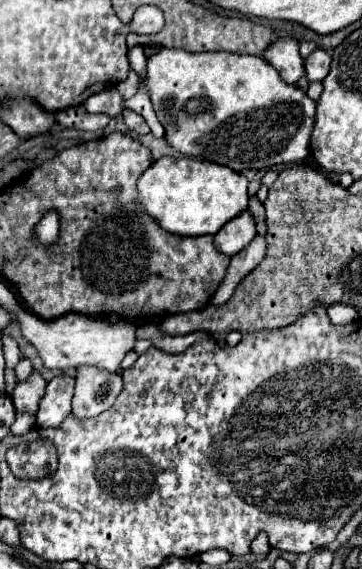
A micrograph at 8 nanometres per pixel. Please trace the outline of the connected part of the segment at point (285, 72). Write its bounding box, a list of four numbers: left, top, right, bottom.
[263,38,305,84]

